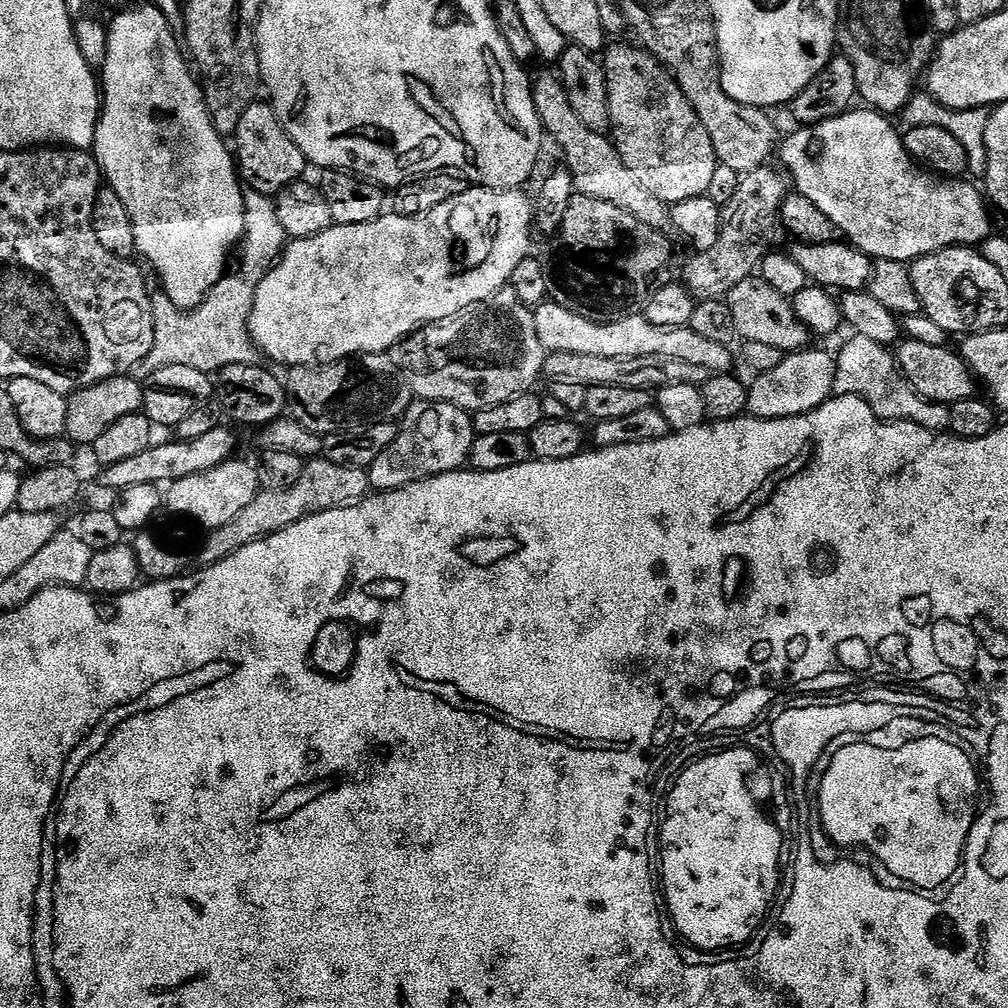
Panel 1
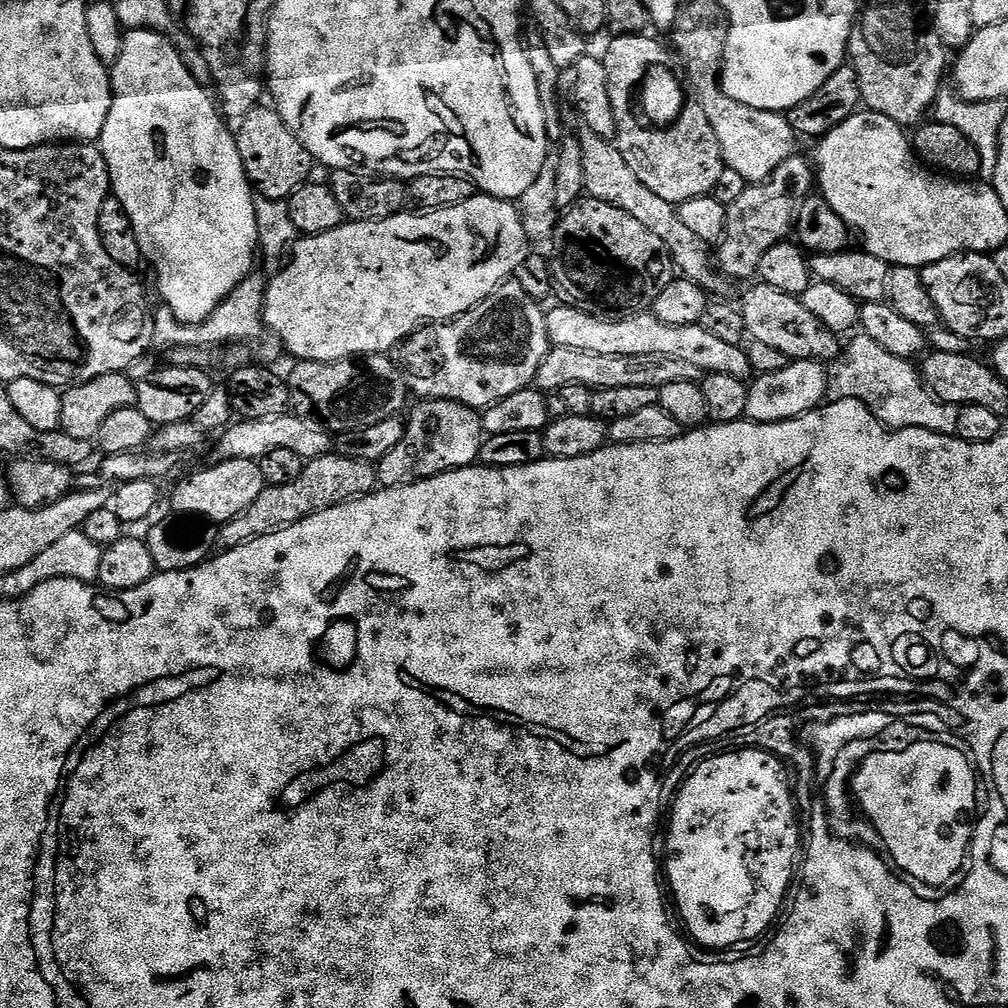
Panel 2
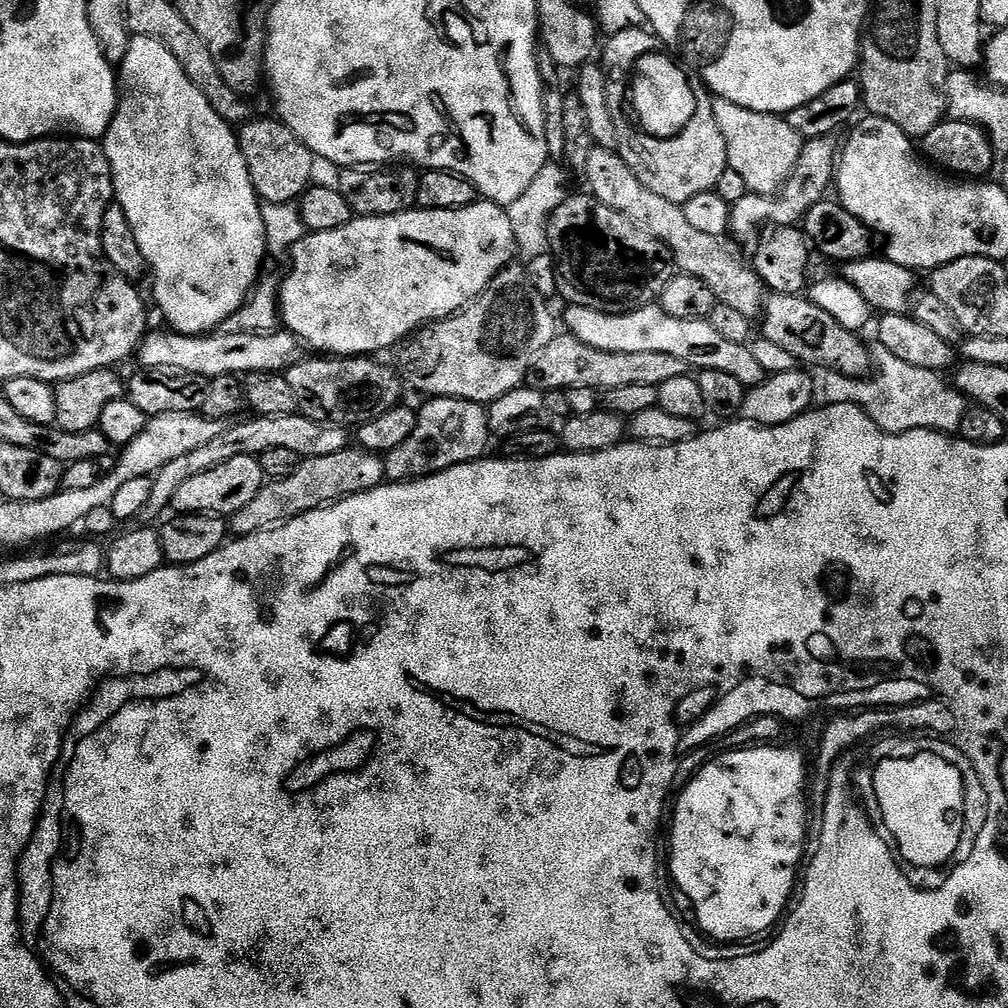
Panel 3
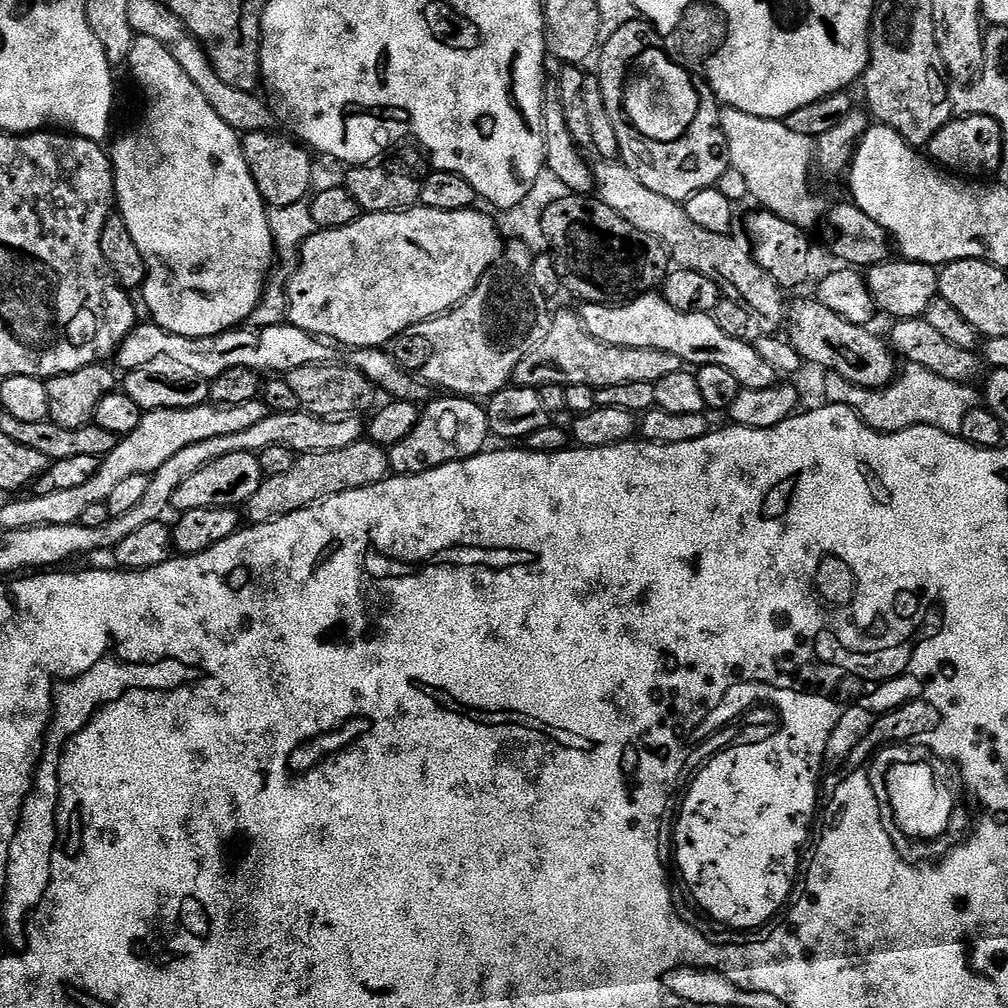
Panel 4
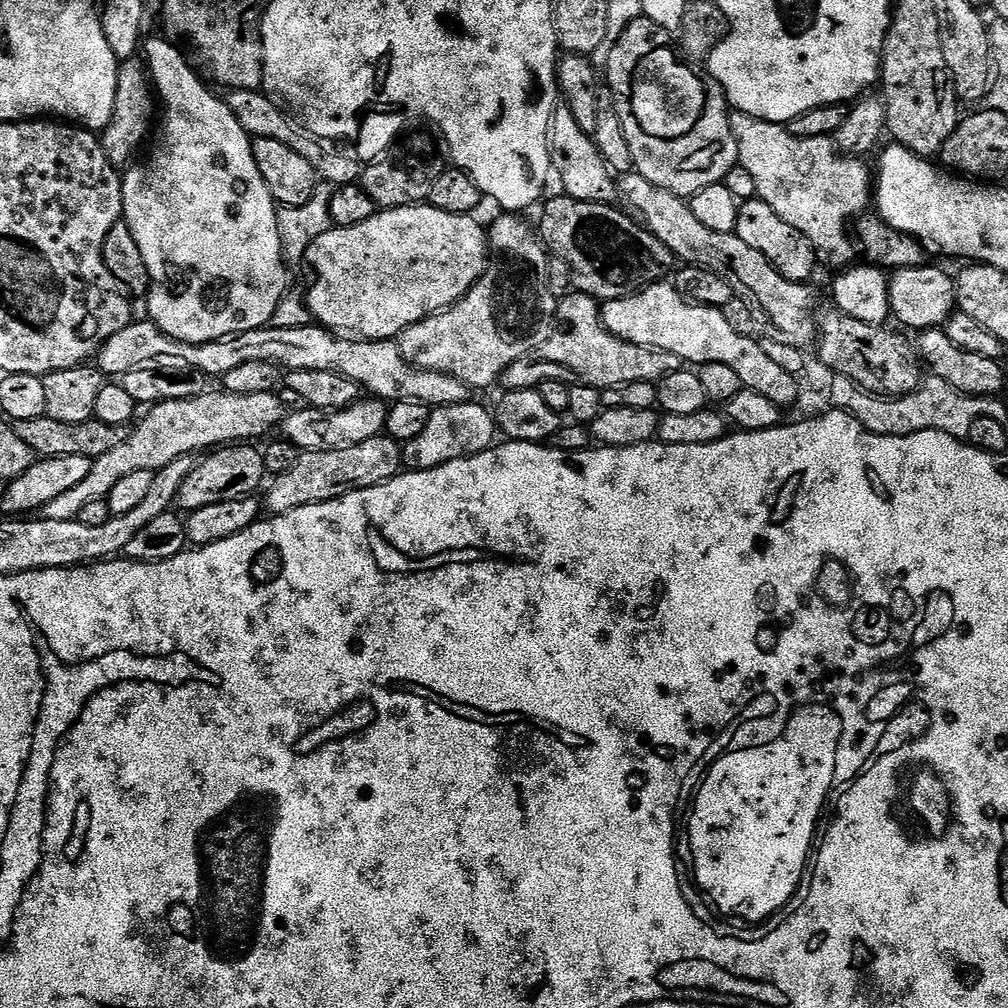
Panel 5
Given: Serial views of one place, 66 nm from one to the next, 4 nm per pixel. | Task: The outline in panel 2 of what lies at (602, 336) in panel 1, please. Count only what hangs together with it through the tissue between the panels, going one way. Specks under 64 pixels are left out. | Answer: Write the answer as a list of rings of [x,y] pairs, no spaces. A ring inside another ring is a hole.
[[[548,308],[546,312],[546,330],[548,331],[548,339],[555,347],[558,348],[574,348],[576,350],[586,350],[587,352],[593,352],[594,354],[662,354],[663,356],[669,356],[670,358],[682,358],[682,362],[691,362],[693,366],[698,366],[701,373],[707,374],[710,372],[717,372],[718,374],[730,374],[734,378],[738,378],[742,381],[747,381],[749,377],[753,375],[752,366],[750,364],[750,358],[747,351],[741,345],[730,345],[729,342],[722,342],[722,339],[717,335],[710,334],[709,330],[703,328],[699,324],[691,324],[690,326],[670,326],[666,322],[662,322],[656,316],[651,314],[628,314],[623,318],[616,318],[620,320],[599,320],[596,316],[591,316],[588,312],[583,312],[580,308]]]

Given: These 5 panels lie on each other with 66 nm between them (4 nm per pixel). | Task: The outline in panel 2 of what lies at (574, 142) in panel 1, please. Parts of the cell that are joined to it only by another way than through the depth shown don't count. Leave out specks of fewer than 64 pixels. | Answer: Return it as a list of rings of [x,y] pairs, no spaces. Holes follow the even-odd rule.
[[[585,131],[579,137],[580,153],[582,154],[582,174],[584,175],[585,193],[593,200],[601,200],[607,204],[618,206],[618,210],[626,210],[630,218],[638,218],[650,234],[662,238],[666,242],[666,250],[672,255],[673,265],[680,268],[689,280],[704,282],[708,276],[708,252],[709,249],[697,236],[682,222],[677,205],[666,202],[666,198],[658,198],[650,186],[646,186],[626,166],[626,158],[616,149],[615,143],[598,138],[598,134]]]

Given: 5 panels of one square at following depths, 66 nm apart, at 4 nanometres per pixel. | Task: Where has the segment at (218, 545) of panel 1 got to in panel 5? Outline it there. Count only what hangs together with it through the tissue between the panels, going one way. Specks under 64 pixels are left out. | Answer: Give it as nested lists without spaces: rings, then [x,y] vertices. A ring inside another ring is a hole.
[[[387,434],[366,438],[366,442],[358,442],[354,446],[346,446],[345,448],[327,448],[317,452],[301,451],[298,462],[294,462],[294,466],[290,466],[290,470],[286,470],[286,474],[275,477],[271,481],[272,485],[270,485],[271,483],[267,485],[267,488],[269,487],[268,500],[266,496],[267,511],[281,516],[307,504],[321,504],[327,500],[337,500],[339,496],[344,496],[347,492],[356,492],[359,488],[385,484],[388,480],[393,480],[394,477],[400,475],[403,463],[404,454],[401,441],[393,440]]]

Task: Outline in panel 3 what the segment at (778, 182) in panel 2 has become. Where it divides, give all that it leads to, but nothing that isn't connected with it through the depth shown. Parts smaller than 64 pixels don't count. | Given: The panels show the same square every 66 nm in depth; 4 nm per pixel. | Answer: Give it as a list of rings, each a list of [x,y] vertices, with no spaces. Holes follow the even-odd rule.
[[[823,136],[813,140],[805,140],[804,149],[790,174],[788,181],[780,187],[774,196],[757,196],[750,194],[742,198],[738,203],[731,205],[730,232],[737,241],[755,241],[769,226],[777,228],[790,228],[799,225],[804,215],[818,201],[829,195],[836,179],[838,167],[838,153],[842,144],[836,136]],[[829,188],[829,192],[828,192]]]

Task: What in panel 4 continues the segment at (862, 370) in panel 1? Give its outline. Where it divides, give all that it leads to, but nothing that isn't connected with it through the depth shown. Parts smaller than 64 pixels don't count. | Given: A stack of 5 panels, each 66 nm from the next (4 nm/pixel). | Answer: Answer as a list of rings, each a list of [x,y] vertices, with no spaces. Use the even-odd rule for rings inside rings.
[[[908,364],[884,388],[863,388],[842,378],[837,372],[829,372],[824,380],[824,400],[830,404],[841,404],[854,410],[876,432],[901,432],[914,426],[930,426],[943,432],[959,434],[962,422],[970,410],[981,407],[982,396],[972,389],[971,383],[959,384],[946,378],[938,378],[930,370],[917,364]]]

